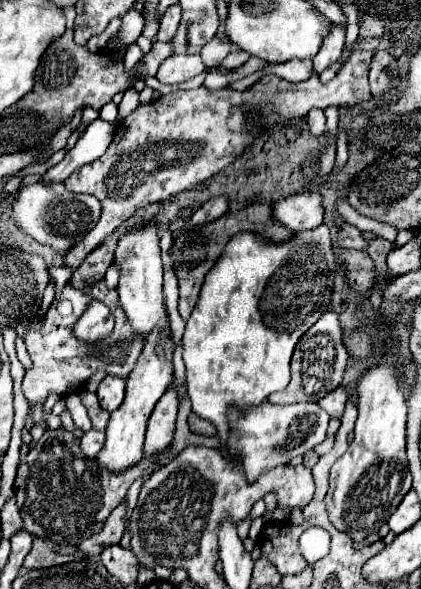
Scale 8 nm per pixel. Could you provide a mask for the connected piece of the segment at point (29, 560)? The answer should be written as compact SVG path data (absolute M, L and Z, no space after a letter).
M35 537L31 551L25 557L25 561L23 561L23 567L25 569L47 569L47 567L55 567L55 565L69 563L69 561L73 561L73 557L61 555L61 553L49 549L49 545L43 539Z

